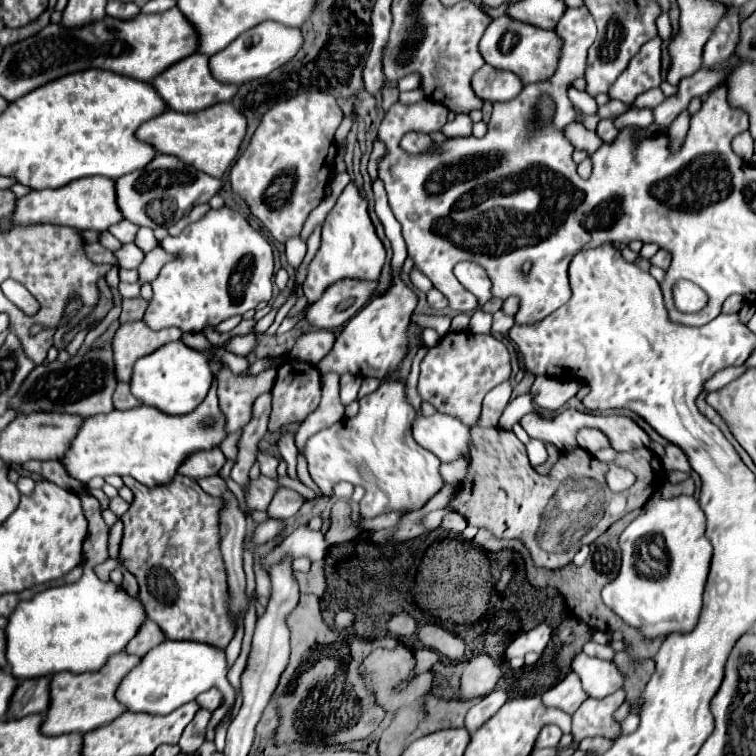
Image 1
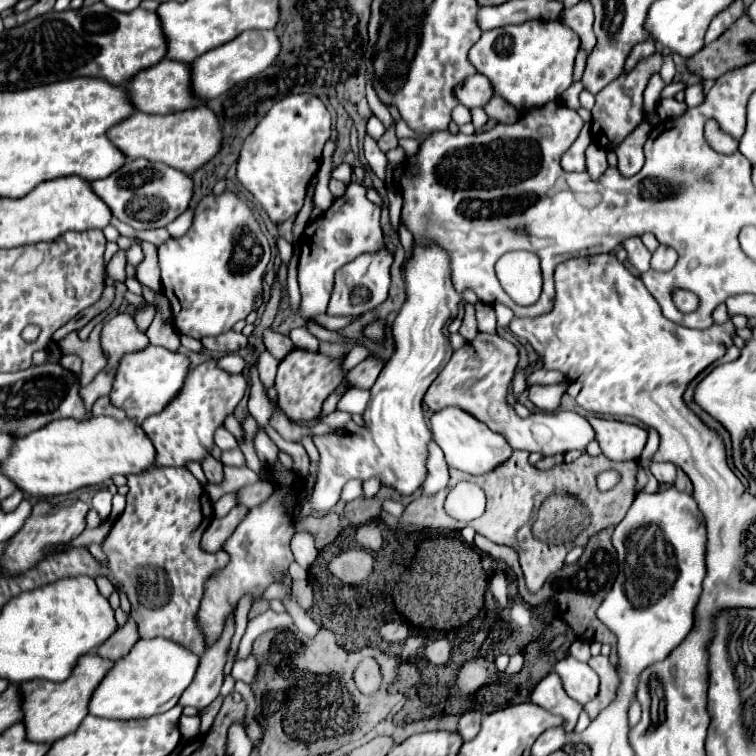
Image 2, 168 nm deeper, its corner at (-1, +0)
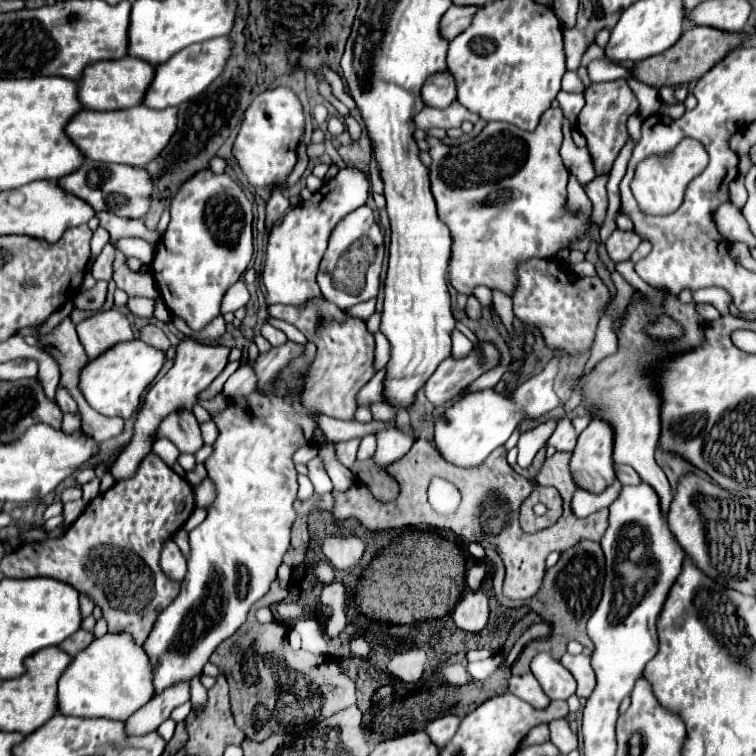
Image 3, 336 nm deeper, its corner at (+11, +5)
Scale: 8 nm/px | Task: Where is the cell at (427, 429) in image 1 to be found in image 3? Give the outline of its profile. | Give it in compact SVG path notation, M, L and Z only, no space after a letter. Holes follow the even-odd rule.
M550 360L542 374L528 378L516 386L506 386L506 392L496 392L496 388L486 388L464 396L464 400L456 402L442 420L434 426L434 442L440 454L456 464L456 466L476 466L486 460L486 456L502 446L516 428L522 426L524 420L538 420L546 412L558 407L558 398L554 394L554 378L558 374L556 360Z

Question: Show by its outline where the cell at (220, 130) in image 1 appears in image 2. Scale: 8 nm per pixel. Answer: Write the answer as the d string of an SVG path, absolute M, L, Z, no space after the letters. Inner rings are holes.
M206 105L170 115L148 115L138 111L110 129L110 139L126 153L128 159L148 157L150 161L174 165L184 173L194 173L218 155L222 147L222 125L216 113Z

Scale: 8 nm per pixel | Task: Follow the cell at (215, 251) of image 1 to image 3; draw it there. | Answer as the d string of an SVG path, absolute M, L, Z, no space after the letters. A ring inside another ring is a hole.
M210 168L196 172L174 196L170 204L172 220L166 234L156 246L156 256L152 262L152 272L156 276L158 292L166 302L168 310L184 318L190 328L204 328L214 316L220 314L220 302L224 292L240 280L250 258L252 258L252 204L242 192L242 188L224 172L214 174Z

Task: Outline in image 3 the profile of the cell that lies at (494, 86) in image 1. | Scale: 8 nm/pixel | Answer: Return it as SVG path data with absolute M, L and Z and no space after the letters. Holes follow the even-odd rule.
M436 72L432 74L422 88L422 102L430 108L446 108L456 100L456 82L452 80L452 74Z

